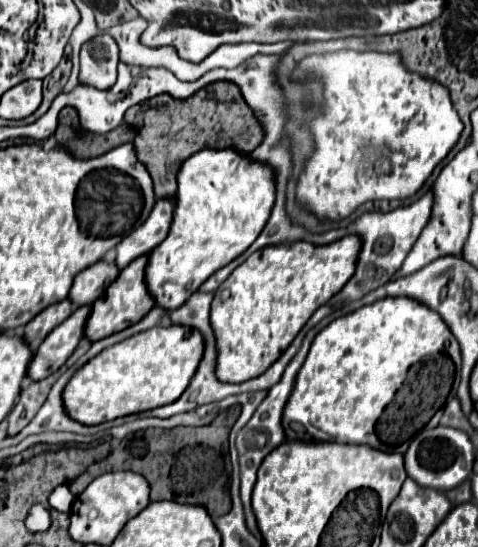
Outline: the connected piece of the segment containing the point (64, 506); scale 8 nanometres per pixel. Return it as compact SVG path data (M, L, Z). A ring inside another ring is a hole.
M57 486L51 496L49 496L49 504L60 512L69 513L71 505L74 501L74 496L69 492L67 486Z

